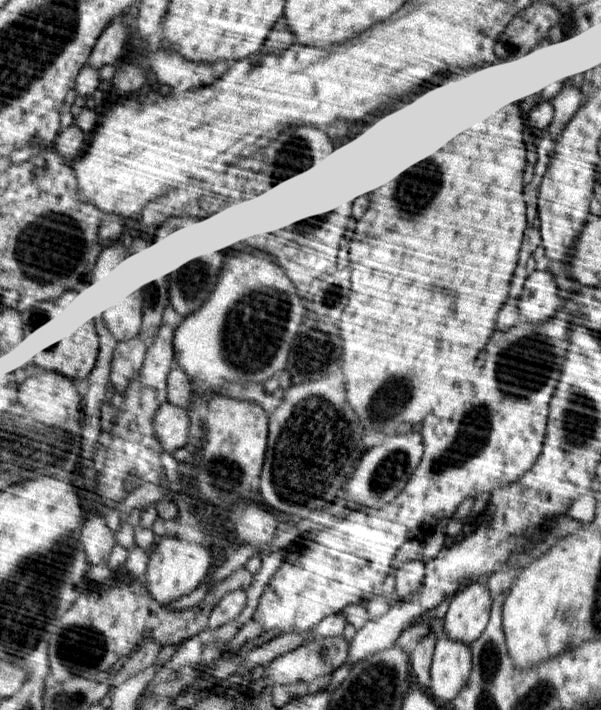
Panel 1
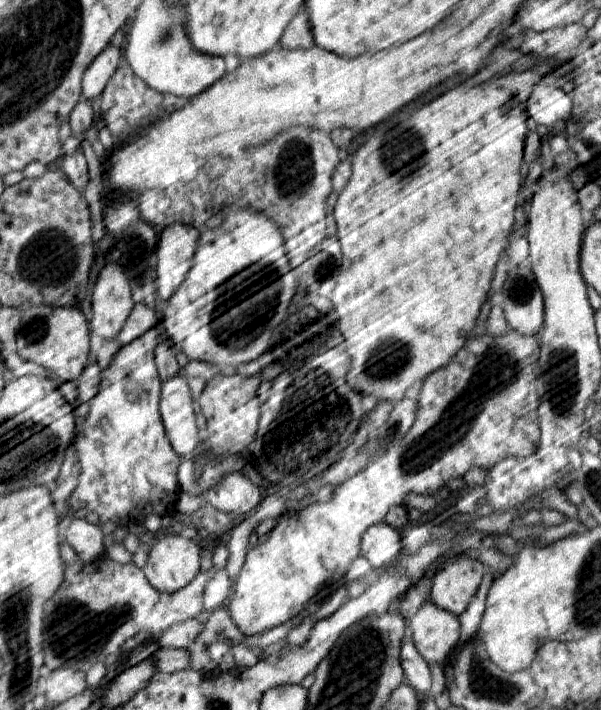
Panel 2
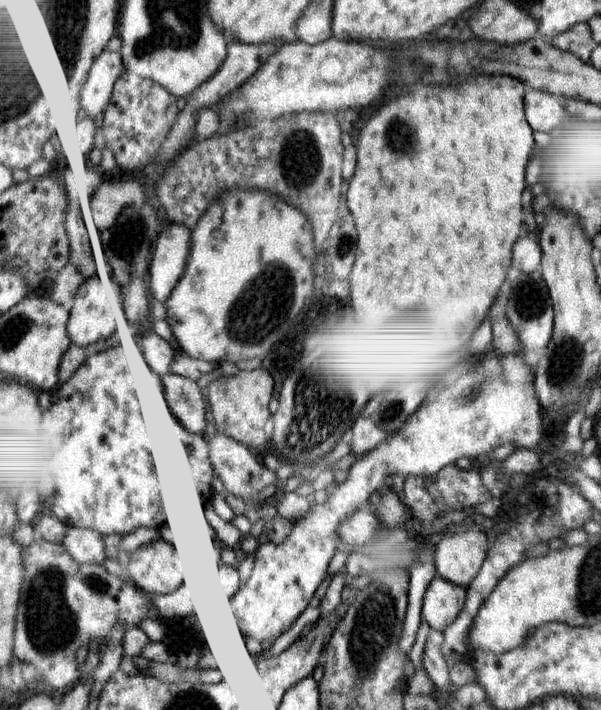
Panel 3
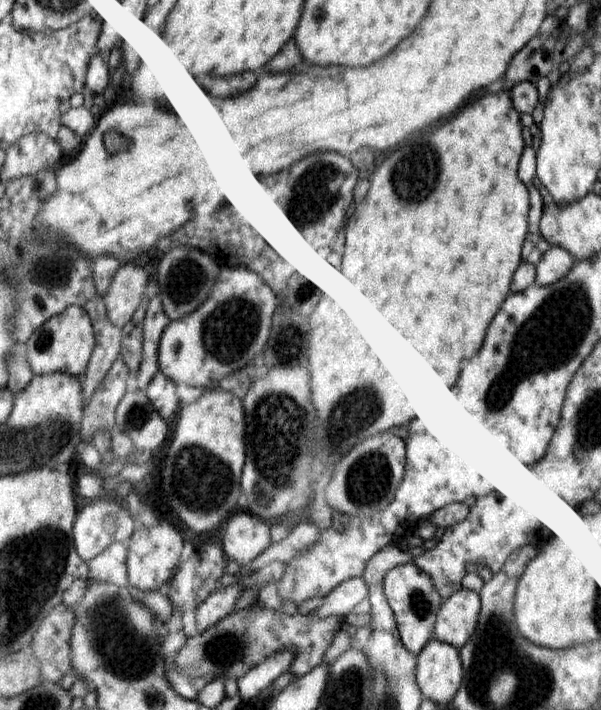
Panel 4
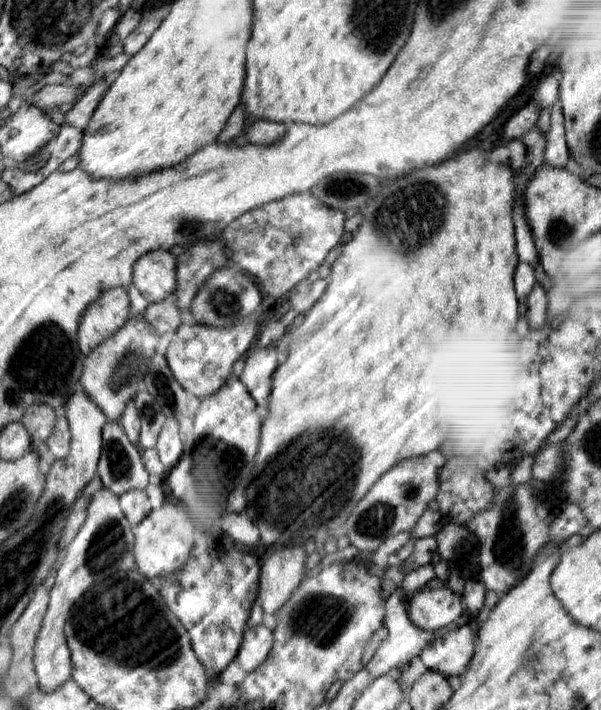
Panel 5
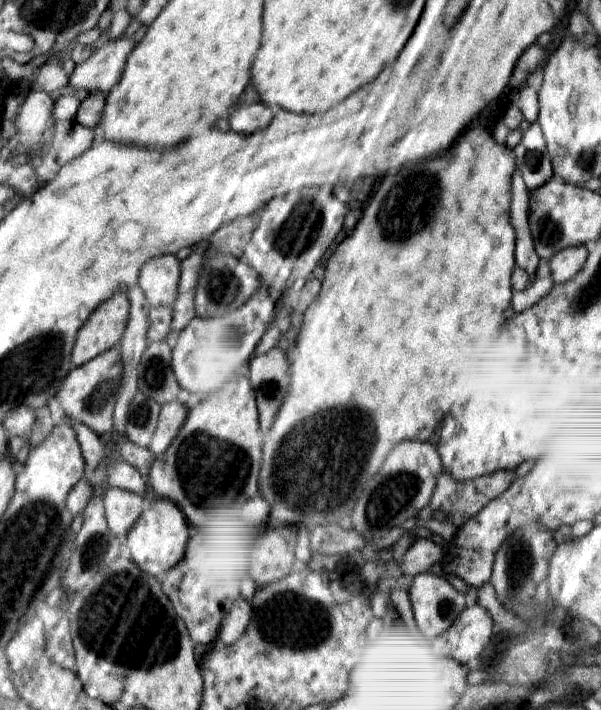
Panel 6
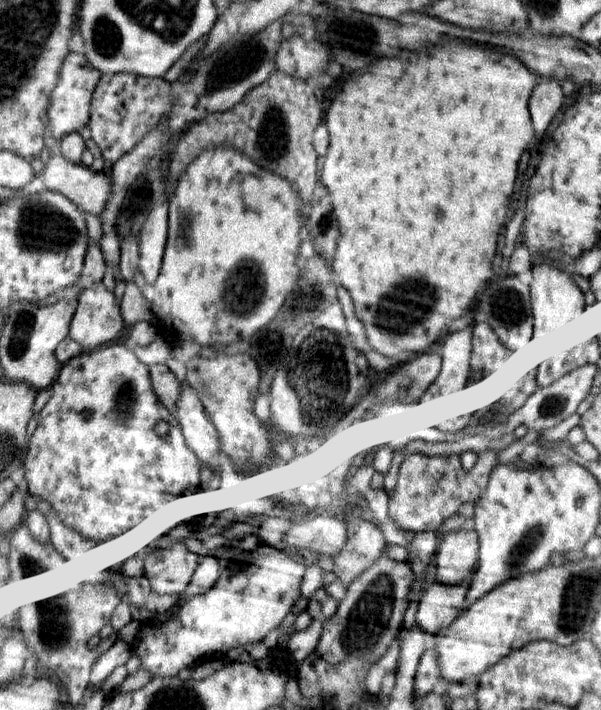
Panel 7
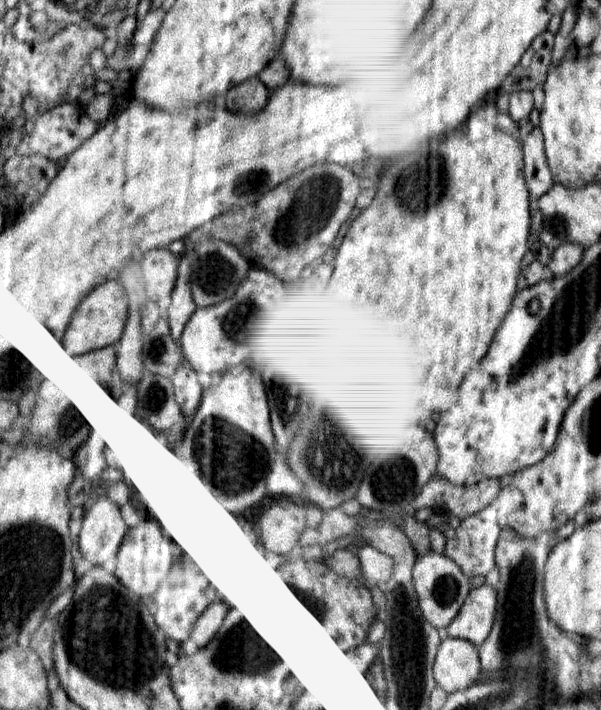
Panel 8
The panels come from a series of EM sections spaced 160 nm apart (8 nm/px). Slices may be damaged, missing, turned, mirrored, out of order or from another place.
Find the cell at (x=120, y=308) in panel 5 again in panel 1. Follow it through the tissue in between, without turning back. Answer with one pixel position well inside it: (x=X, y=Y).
(x=67, y=347)

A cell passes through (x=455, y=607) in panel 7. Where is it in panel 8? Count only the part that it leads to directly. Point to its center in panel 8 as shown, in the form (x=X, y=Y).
(x=458, y=665)

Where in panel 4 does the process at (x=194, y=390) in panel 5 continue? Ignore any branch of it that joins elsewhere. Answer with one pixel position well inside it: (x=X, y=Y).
(x=226, y=334)

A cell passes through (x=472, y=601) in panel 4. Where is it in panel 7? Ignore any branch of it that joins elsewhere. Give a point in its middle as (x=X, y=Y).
(x=458, y=553)

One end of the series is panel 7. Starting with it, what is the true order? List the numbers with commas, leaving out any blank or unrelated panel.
7, 3, 2, 1, 4, 8, 6, 5

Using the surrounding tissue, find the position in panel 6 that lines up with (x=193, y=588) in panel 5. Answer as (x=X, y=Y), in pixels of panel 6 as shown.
(x=187, y=579)

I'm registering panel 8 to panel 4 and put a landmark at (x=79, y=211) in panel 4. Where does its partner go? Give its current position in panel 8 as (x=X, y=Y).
(x=101, y=192)

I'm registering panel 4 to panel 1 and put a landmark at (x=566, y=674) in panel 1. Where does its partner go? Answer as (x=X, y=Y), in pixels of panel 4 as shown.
(x=557, y=670)

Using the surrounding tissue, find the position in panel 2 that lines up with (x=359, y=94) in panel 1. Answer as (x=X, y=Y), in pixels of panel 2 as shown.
(x=372, y=118)

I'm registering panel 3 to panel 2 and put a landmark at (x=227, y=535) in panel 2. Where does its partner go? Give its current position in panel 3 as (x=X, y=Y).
(x=244, y=529)

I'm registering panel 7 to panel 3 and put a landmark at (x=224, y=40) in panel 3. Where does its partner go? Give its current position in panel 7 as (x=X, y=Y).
(x=212, y=22)

